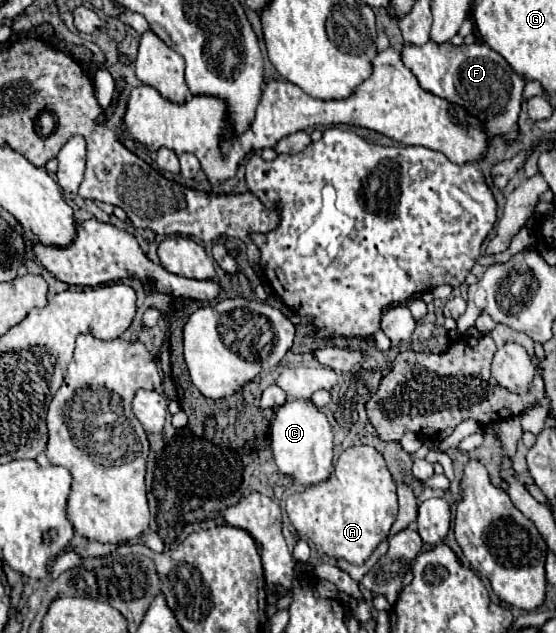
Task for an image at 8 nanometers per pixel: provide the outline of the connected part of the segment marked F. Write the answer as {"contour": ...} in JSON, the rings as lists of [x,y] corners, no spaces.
{"contour":[[[427,41],[425,45],[419,47],[403,43],[401,59],[405,67],[409,67],[415,73],[423,89],[451,103],[459,103],[471,113],[477,113],[479,119],[485,123],[489,137],[497,135],[507,135],[509,139],[517,137],[517,117],[521,111],[521,93],[525,81],[491,47],[487,47],[485,43],[461,47],[455,47],[451,43],[435,45],[433,41]]]}

